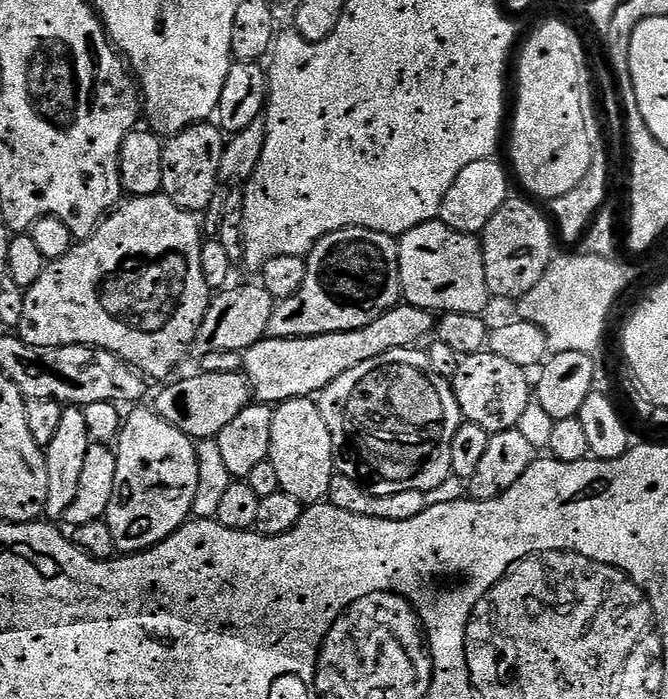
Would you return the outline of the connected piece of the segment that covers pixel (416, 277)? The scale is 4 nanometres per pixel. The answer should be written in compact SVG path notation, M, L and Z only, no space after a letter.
M438 218L426 222L422 226L414 226L414 230L404 233L400 241L400 273L402 274L402 296L407 303L416 308L426 308L433 314L445 312L461 312L475 316L487 313L488 282L486 266L484 265L484 249L481 241L475 235L459 232L446 226Z

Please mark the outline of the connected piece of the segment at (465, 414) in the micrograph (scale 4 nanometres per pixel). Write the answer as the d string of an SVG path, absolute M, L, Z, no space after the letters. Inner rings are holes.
M490 351L475 352L460 361L458 374L453 378L452 388L458 398L460 415L467 423L482 426L489 434L517 427L522 414L533 403L534 388L528 384L529 373L514 366L506 358Z

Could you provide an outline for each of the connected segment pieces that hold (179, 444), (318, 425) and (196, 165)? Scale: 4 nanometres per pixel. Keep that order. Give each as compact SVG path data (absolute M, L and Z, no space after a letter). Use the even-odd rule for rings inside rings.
M137 407L135 410L132 410L132 411L137 410L137 412L132 412L132 413L129 414L129 416L128 416L128 413L127 413L126 419L123 421L122 427L120 429L120 434L119 434L119 437L118 437L118 445L120 444L120 448L117 447L115 449L116 460L119 462L118 478L116 479L116 497L114 497L114 499L112 499L112 504L108 508L108 514L107 514L107 517L106 517L106 519L108 521L108 525L110 526L110 530L114 534L114 540L116 542L116 547L117 547L117 549L119 549L119 551L121 553L124 553L124 554L131 554L133 552L147 552L149 548L153 548L156 544L162 543L164 541L164 539L167 538L168 536L173 536L175 534L175 532L178 531L178 529L183 524L187 524L190 517L192 516L192 507L194 506L194 500L196 498L196 495L198 494L198 484L200 482L200 459L197 456L197 449L198 449L197 445L194 443L192 437L185 434L182 430L178 430L177 428L175 428L173 426L173 424L171 422L169 422L169 420L164 420L154 410L149 410L148 409L148 412L147 412L146 409L144 409L144 408L139 409L139 408L140 407Z
M301 398L275 405L270 458L278 474L281 492L294 494L294 498L306 506L319 504L327 497L332 478L338 472L338 449L315 399Z
M212 122L191 124L176 136L164 140L164 165L162 166L163 195L172 199L187 212L200 214L203 208L212 204L216 196L216 183L220 180L220 171L225 171L224 149L226 133L223 128Z

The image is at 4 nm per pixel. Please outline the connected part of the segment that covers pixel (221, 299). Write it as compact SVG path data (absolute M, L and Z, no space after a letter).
M263 283L240 284L221 291L212 301L198 337L199 347L208 352L247 352L250 346L268 336L268 327L276 312L277 301L264 289Z

